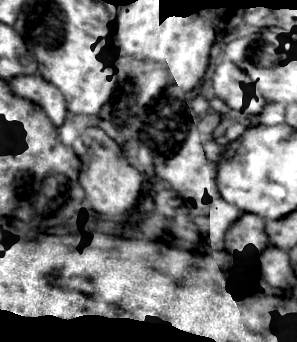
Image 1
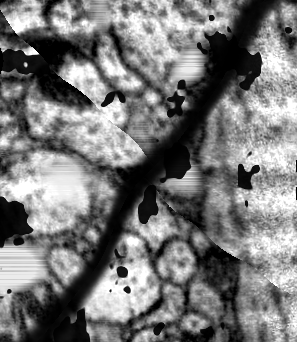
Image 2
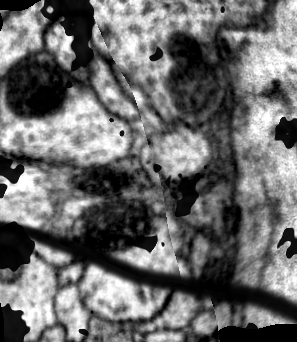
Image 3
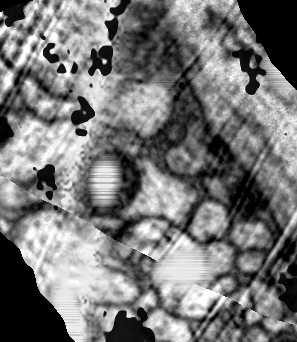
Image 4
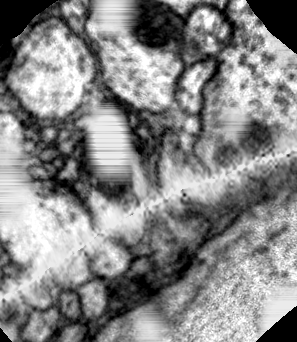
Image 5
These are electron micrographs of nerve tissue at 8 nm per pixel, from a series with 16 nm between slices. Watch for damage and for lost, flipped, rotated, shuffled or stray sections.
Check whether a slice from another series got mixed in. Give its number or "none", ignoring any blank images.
none

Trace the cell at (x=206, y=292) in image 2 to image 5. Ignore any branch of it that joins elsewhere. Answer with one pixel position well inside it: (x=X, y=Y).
(x=93, y=298)

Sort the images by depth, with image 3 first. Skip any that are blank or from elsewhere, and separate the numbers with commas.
3, 4, 1, 2, 5

